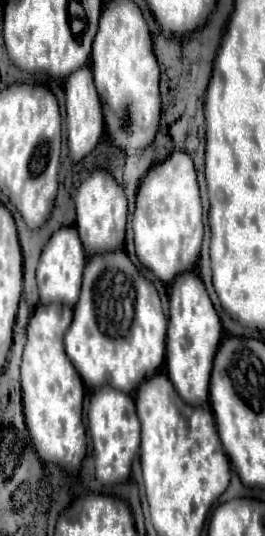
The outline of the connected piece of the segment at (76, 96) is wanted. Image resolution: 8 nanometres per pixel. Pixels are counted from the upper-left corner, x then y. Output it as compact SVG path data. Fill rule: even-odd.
M88 66L76 70L66 80L66 130L68 130L68 156L72 162L80 162L84 156L88 156L104 136L102 104L94 88L92 70Z

